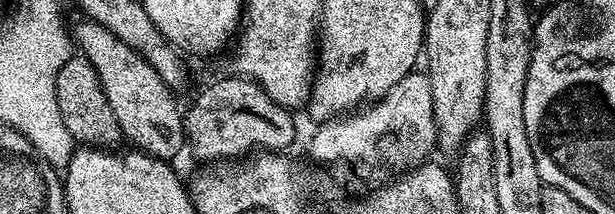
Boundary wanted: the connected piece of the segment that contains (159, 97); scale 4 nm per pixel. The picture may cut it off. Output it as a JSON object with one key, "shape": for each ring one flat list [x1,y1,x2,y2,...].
{"shape":[[81,21,81,24,71,31,76,50,85,56,91,65,95,65,95,73,99,73,99,81,103,85,103,93,107,93,107,101,111,101,111,110,115,112,115,121,119,121,119,129,126,140,130,139,136,150,145,154,164,159,166,161,176,160,176,155,186,150,187,140,185,138,185,120,182,108,177,108,178,96,166,85,163,77,151,69,151,65,131,45,123,45,111,29,103,29,103,25,92,21]]}

